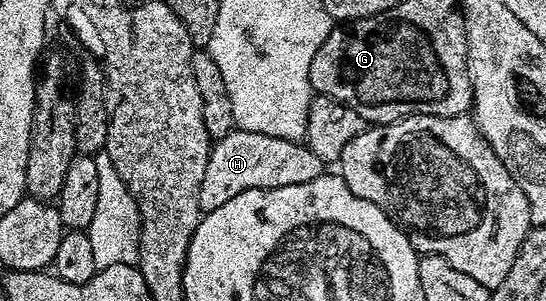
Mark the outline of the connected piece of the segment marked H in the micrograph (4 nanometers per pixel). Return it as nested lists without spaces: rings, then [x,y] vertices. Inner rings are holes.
[[[234,128],[229,135],[212,144],[209,163],[205,163],[205,179],[201,179],[199,208],[203,213],[217,211],[217,207],[229,203],[233,195],[241,195],[241,191],[309,183],[309,179],[317,179],[324,172],[324,161],[317,159],[306,143]]]

